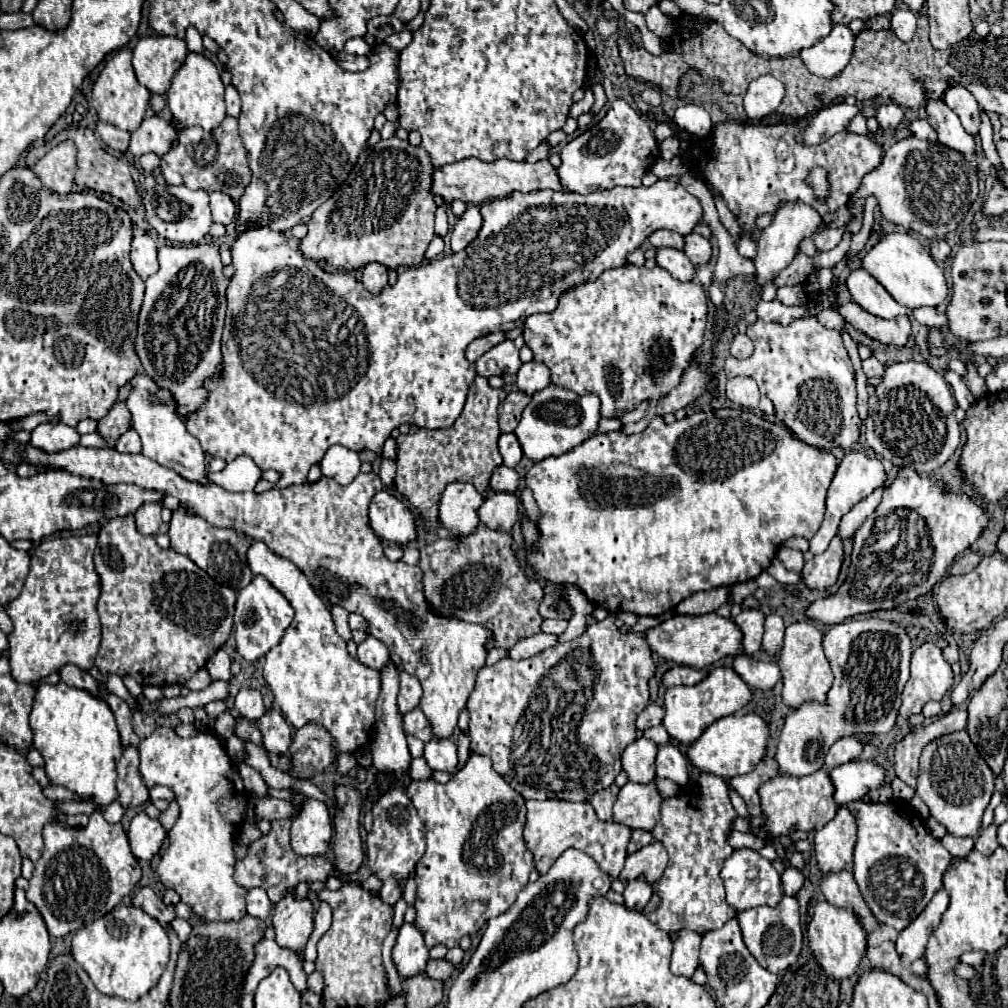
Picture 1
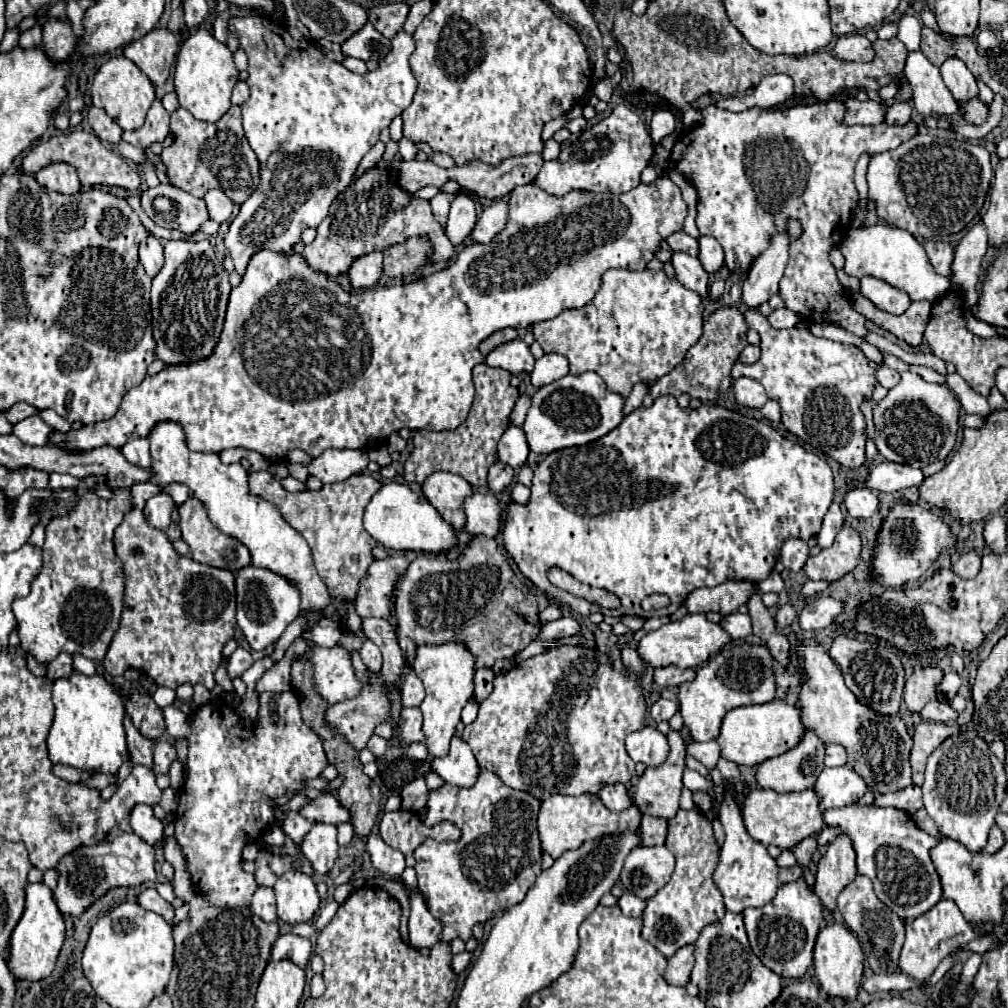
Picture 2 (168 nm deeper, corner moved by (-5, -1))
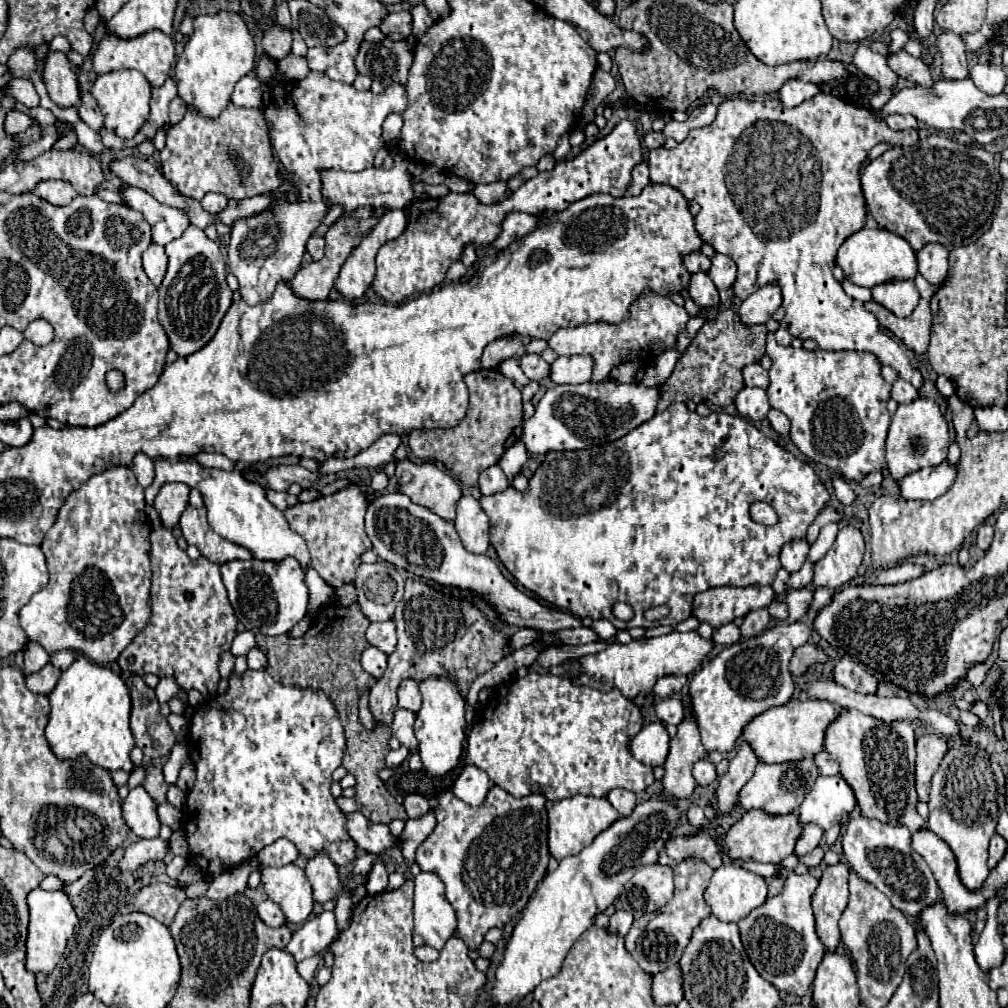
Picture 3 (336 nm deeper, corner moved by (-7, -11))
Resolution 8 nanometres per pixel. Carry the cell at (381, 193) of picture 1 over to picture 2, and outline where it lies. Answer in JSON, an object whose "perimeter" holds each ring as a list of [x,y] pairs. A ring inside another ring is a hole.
{"perimeter":[[[373,168],[359,176],[347,190],[343,190],[329,208],[327,218],[317,228],[317,238],[305,246],[301,256],[311,270],[327,276],[345,274],[351,262],[369,252],[383,252],[393,244],[401,244],[411,236],[427,234],[433,244],[433,262],[447,262],[453,258],[453,244],[445,236],[441,224],[435,220],[427,200],[415,200],[409,192],[393,184],[385,168]]]}

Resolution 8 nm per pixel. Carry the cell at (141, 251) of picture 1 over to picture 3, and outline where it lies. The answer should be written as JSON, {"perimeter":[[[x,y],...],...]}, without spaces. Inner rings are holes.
{"perimeter":[[[151,244],[143,252],[143,268],[145,268],[149,280],[159,288],[161,286],[161,280],[165,276],[165,270],[167,270],[167,256],[165,256],[163,246]]]}

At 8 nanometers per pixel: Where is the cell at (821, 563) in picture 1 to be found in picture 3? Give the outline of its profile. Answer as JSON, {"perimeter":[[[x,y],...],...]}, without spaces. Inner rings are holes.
{"perimeter":[[[843,526],[833,548],[825,554],[825,558],[815,562],[813,588],[841,588],[843,584],[849,584],[857,576],[863,554],[865,542],[859,528]]]}

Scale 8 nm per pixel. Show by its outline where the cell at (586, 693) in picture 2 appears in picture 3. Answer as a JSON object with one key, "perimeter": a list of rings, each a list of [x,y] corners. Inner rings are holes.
{"perimeter":[[[531,670],[525,678],[513,680],[493,692],[481,720],[467,738],[465,762],[487,772],[489,780],[515,798],[539,792],[547,802],[563,800],[575,794],[603,798],[613,788],[625,788],[635,794],[653,784],[653,770],[637,762],[629,752],[631,738],[643,728],[641,710],[619,690],[599,692],[591,686],[577,686],[567,676]]]}

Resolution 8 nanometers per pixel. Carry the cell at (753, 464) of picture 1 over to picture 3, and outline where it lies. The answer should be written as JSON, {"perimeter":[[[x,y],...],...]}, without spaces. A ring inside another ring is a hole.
{"perimeter":[[[673,402],[665,412],[655,414],[651,420],[643,422],[641,426],[637,426],[635,430],[631,430],[629,434],[625,434],[623,438],[619,438],[615,442],[595,446],[595,448],[575,450],[575,452],[545,454],[545,460],[541,462],[537,472],[529,480],[529,488],[523,494],[517,492],[515,488],[507,488],[505,492],[499,492],[493,496],[483,496],[479,502],[491,522],[491,544],[495,546],[499,560],[505,564],[505,568],[515,576],[515,580],[519,584],[523,584],[527,590],[541,596],[547,604],[551,604],[559,610],[567,610],[581,620],[583,618],[593,618],[593,620],[605,618],[615,628],[629,630],[635,626],[651,628],[651,626],[659,626],[659,624],[677,624],[681,620],[687,620],[691,616],[693,596],[699,592],[705,592],[709,588],[715,588],[715,586],[769,586],[775,580],[777,570],[781,568],[777,564],[777,558],[779,558],[779,550],[783,548],[783,544],[801,540],[807,534],[809,524],[829,504],[829,498],[831,498],[829,490],[825,488],[821,478],[815,474],[815,470],[807,462],[799,460],[795,454],[791,454],[789,450],[775,444],[771,438],[767,438],[763,432],[759,432],[753,424],[749,424],[745,418],[731,416],[731,414],[717,414],[717,412],[709,414],[707,418],[701,418],[697,412],[689,412],[685,404]],[[755,500],[771,504],[775,508],[775,512],[779,514],[779,524],[763,526],[763,524],[753,522],[753,518],[749,516],[749,506]],[[615,602],[627,602],[629,606],[633,606],[635,616],[629,622],[617,620],[611,614],[611,606]],[[661,604],[669,606],[669,610],[671,610],[669,616],[659,622],[647,622],[643,612],[653,606],[661,606]]]}

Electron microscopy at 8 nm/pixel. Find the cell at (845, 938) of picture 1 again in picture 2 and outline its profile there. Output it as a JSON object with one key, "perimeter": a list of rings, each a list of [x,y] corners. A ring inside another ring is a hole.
{"perimeter":[[[831,922],[825,928],[821,928],[819,936],[817,936],[817,944],[815,944],[815,958],[813,958],[813,966],[815,966],[815,978],[821,986],[821,990],[831,998],[831,1000],[839,1000],[839,1002],[851,1002],[857,998],[859,986],[861,986],[861,978],[863,978],[863,950],[859,946],[859,940],[855,938],[855,934],[839,924],[839,922]]]}

